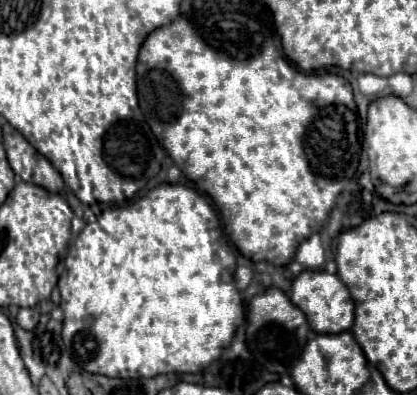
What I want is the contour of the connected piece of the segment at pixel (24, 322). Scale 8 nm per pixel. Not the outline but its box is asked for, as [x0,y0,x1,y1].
[17,309,41,329]

